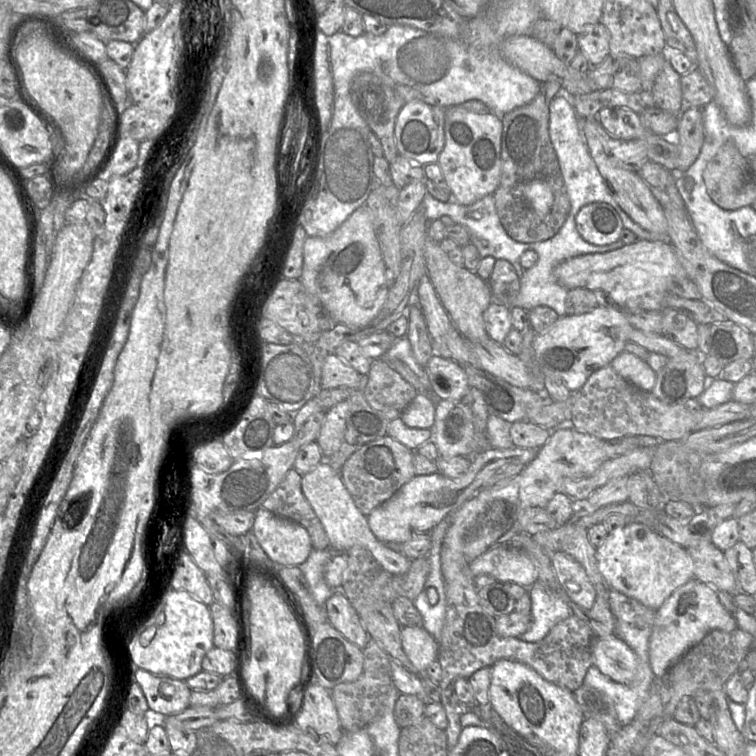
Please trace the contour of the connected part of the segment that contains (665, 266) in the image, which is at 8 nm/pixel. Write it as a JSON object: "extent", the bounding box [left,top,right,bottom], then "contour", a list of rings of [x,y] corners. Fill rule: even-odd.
{"extent":[553,239,687,312],"contour":[[[638,239],[636,242],[620,249],[605,253],[586,254],[572,257],[560,262],[553,271],[555,280],[566,289],[584,288],[591,291],[603,290],[615,302],[616,307],[624,312],[664,311],[665,296],[669,285],[675,278],[687,276],[676,250],[664,239],[648,241]]]}

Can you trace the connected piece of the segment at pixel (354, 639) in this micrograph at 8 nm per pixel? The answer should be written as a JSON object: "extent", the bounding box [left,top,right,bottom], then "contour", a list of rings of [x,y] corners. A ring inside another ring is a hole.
{"extent":[323,591,369,650],"contour":[[[334,591],[323,606],[329,623],[361,650],[369,641],[361,618],[342,591]]]}

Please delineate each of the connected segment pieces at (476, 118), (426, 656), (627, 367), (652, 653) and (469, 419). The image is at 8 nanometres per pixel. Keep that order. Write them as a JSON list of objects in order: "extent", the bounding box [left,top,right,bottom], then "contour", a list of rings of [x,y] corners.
[{"extent":[439,106,501,205],"contour":[[[458,106],[446,112],[444,131],[445,146],[439,155],[444,180],[454,203],[470,205],[488,194],[493,194],[501,179],[501,118],[492,112],[475,113]]]},{"extent":[401,626,439,674],"contour":[[[402,626],[401,641],[406,657],[420,674],[437,660],[439,642],[423,626]]]},{"extent":[610,353,656,392],"contour":[[[620,353],[613,359],[610,366],[625,380],[644,391],[651,392],[656,383],[656,372],[647,361],[633,354]]]},{"extent":[649,579,737,677],"contour":[[[691,579],[677,588],[655,611],[649,641],[649,660],[655,677],[663,676],[709,632],[713,630],[732,632],[737,627],[733,615],[720,602],[716,589],[707,583]]]},{"extent":[431,400,476,458],"contour":[[[436,400],[435,422],[431,427],[433,441],[437,445],[440,458],[470,456],[476,452],[476,425],[470,408],[462,401]]]}]

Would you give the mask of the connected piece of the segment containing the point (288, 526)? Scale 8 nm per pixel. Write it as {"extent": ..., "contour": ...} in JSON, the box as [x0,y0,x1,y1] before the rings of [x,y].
{"extent":[252,508,313,566],"contour":[[[262,508],[255,513],[252,532],[263,551],[277,565],[300,566],[313,549],[303,526]]]}

